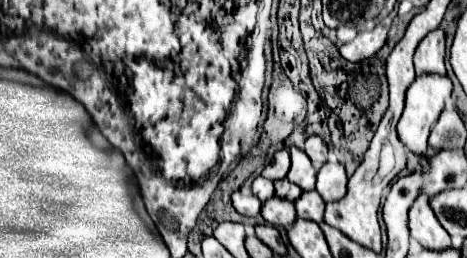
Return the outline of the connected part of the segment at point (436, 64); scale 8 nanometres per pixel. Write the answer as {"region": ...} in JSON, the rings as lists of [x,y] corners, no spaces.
{"region":[[[436,29],[420,41],[420,45],[414,53],[414,71],[416,71],[416,75],[424,75],[424,73],[446,75],[444,55],[446,55],[444,31]]]}

